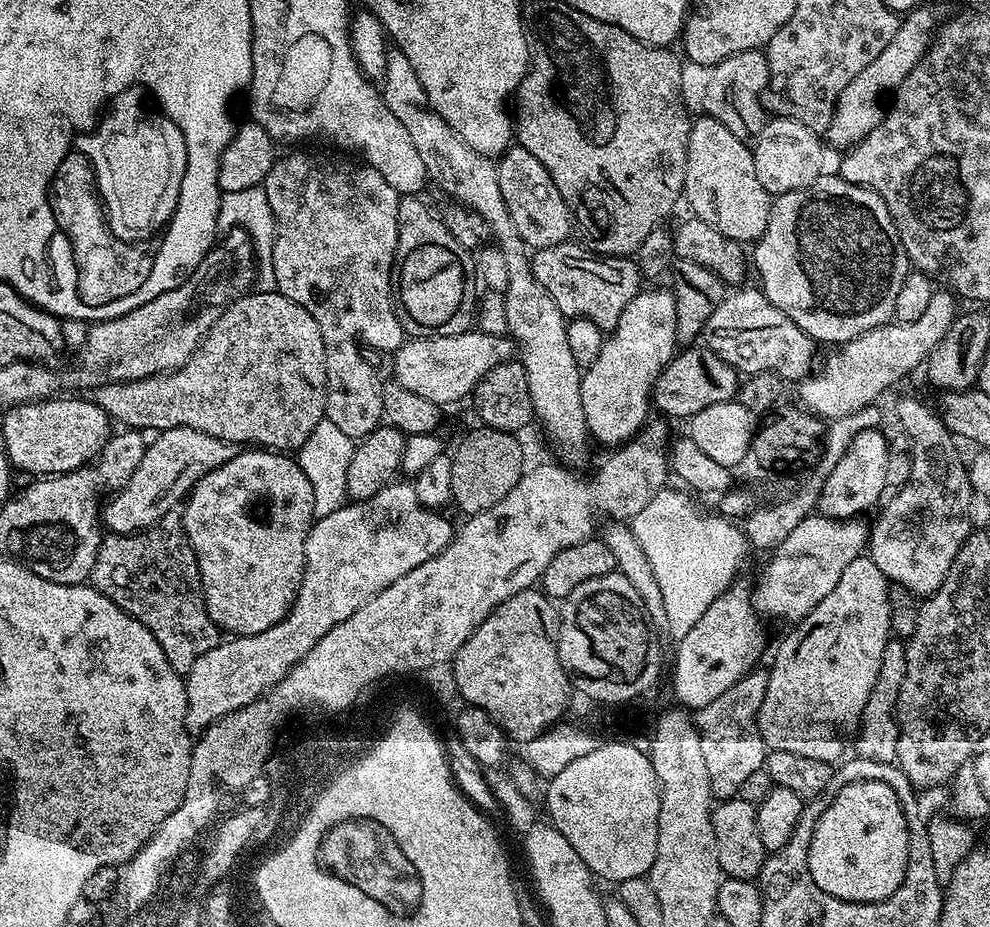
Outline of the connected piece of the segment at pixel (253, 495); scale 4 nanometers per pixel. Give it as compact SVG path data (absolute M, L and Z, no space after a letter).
M241 450L234 458L230 458L230 462L210 470L210 474L203 476L192 487L191 492L188 493L183 501L182 523L184 532L188 535L188 541L198 562L206 610L221 633L231 634L232 636L262 634L262 630L270 630L270 626L282 622L282 618L288 616L289 610L292 609L292 604L296 601L296 595L304 577L306 538L314 523L314 486L310 486L310 478L306 478L306 474L302 474L299 463L293 457L291 460L288 456L291 455L281 454L276 450Z

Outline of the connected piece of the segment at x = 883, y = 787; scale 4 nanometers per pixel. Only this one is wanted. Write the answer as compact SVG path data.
M863 780L844 786L830 799L811 836L807 854L810 876L820 890L839 900L859 904L884 901L905 880L909 860L909 831L910 822L902 814L901 804L888 783Z

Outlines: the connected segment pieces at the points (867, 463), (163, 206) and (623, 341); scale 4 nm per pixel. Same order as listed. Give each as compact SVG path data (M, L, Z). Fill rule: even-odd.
M879 427L862 430L854 436L853 442L846 449L846 454L838 461L838 466L830 473L830 478L823 486L819 515L829 516L832 520L851 520L859 517L866 508L872 508L881 503L880 495L888 484L888 463L892 456L888 453L888 440Z
M139 86L124 88L113 100L108 101L95 128L87 134L77 135L74 144L92 164L96 176L96 188L103 204L104 216L110 230L119 240L144 242L171 220L176 212L180 188L184 184L186 170L186 142L182 130L159 111L148 109L145 89Z
M667 287L652 288L649 290L649 292L648 292L648 289L640 291L640 293L637 294L636 297L632 299L632 301L630 302L630 306L626 306L626 310L622 310L622 318L618 318L618 326L612 329L611 332L607 333L607 335L605 335L604 345L602 346L602 351L600 351L600 353L598 354L598 358L594 358L594 362L592 364L587 365L587 367L583 369L582 375L580 377L580 389L582 390L582 410L586 414L586 426L588 427L588 431L590 433L591 439L595 441L595 443L597 440L597 442L600 444L612 444L611 446L623 446L627 444L629 440L633 439L633 437L635 437L637 433L639 433L641 429L645 427L646 421L649 419L648 408L650 412L650 405L652 404L652 388L653 386L656 385L656 380L660 376L660 371L663 370L666 364L669 364L671 362L673 356L676 355L677 351L678 351L678 341L676 338L676 307L674 306L674 294Z

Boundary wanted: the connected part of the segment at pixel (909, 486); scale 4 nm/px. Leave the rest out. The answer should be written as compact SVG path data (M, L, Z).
M904 396L894 408L903 432L910 437L910 470L904 486L881 507L878 520L869 533L868 556L891 583L900 584L920 598L938 590L964 540L971 535L970 510L974 493L968 469L956 446L957 441L945 426L940 414L914 396Z

